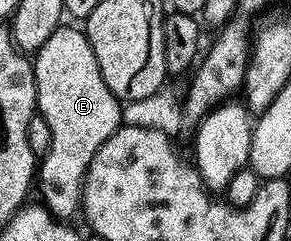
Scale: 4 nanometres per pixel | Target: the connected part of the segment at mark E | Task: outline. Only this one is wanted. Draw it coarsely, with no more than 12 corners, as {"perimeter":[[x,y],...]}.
{"perimeter":[[59,27],[34,57],[52,132],[38,189],[80,217],[84,181],[122,125],[84,31]]}

